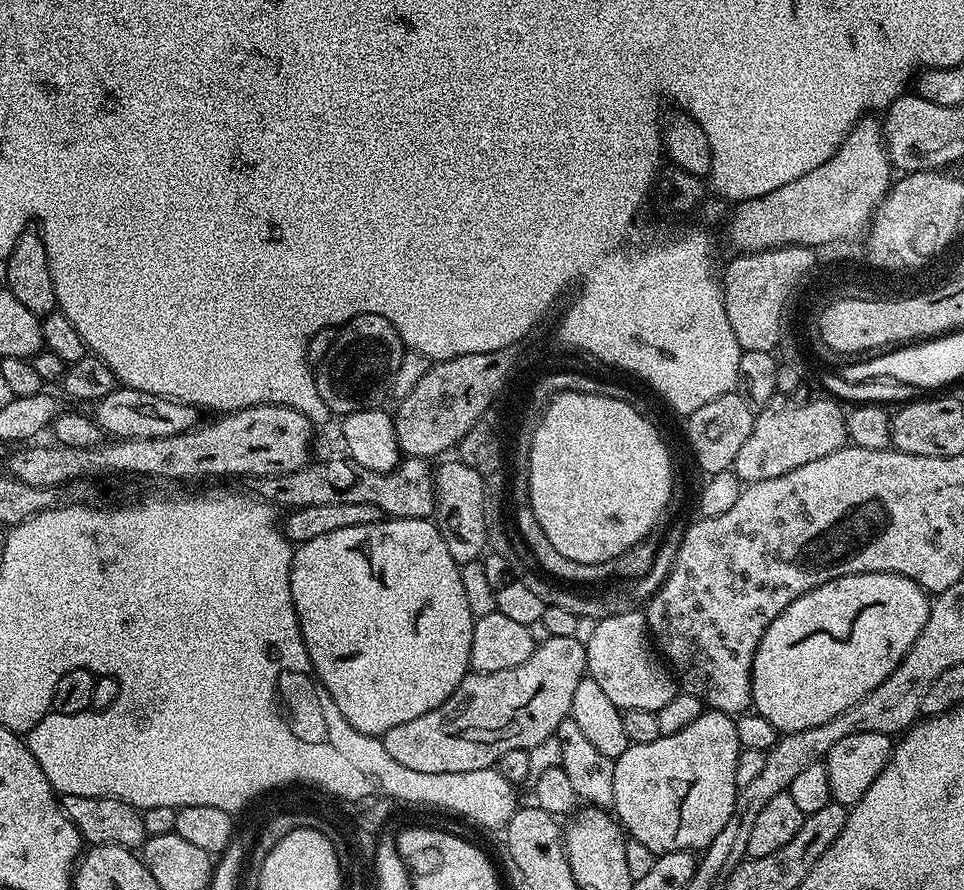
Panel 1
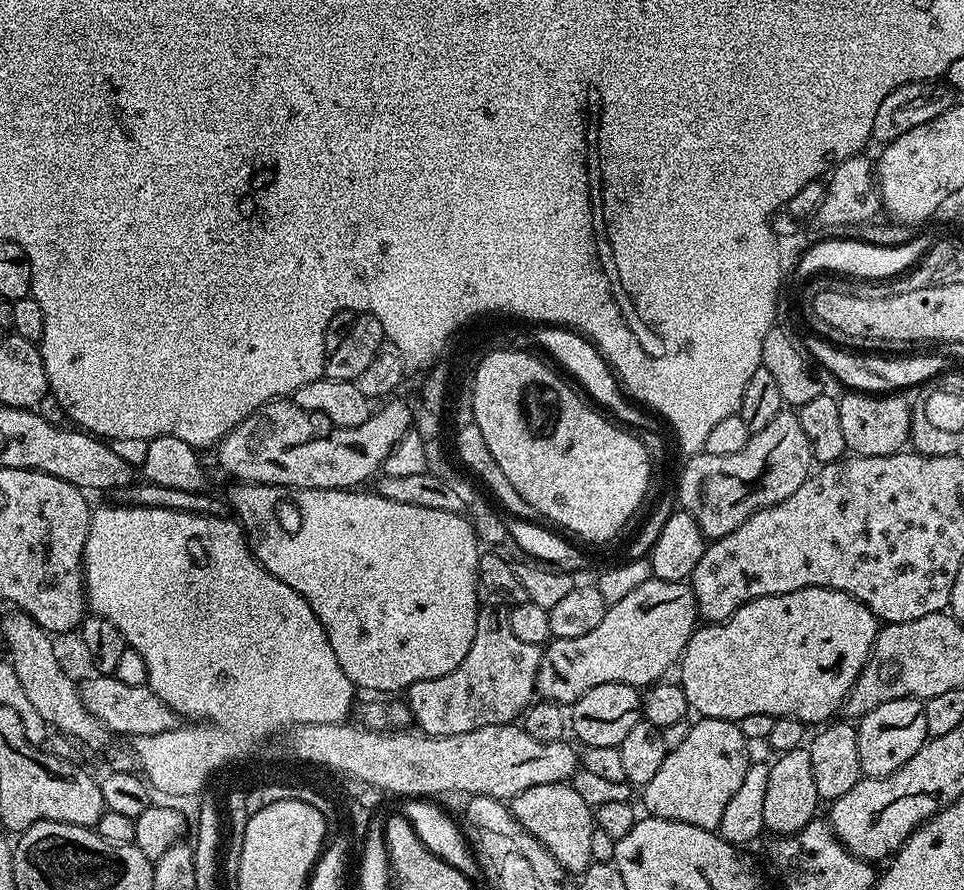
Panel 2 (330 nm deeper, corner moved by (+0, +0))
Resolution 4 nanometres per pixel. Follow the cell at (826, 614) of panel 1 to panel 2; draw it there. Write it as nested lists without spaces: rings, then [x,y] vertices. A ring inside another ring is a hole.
[[[803,588],[777,596],[763,596],[757,600],[747,600],[742,607],[734,610],[730,619],[708,622],[697,627],[690,638],[690,642],[684,648],[684,655],[678,661],[678,669],[680,668],[678,683],[680,689],[686,694],[689,709],[693,713],[697,712],[695,715],[700,718],[738,722],[742,718],[747,718],[750,714],[770,714],[777,718],[793,716],[795,720],[802,721],[805,726],[812,726],[812,724],[820,726],[831,721],[835,717],[832,716],[835,712],[839,713],[841,711],[844,699],[847,698],[849,690],[855,686],[858,674],[870,654],[872,644],[876,641],[877,631],[877,618],[863,602],[855,600],[850,594],[839,592],[833,588]]]

